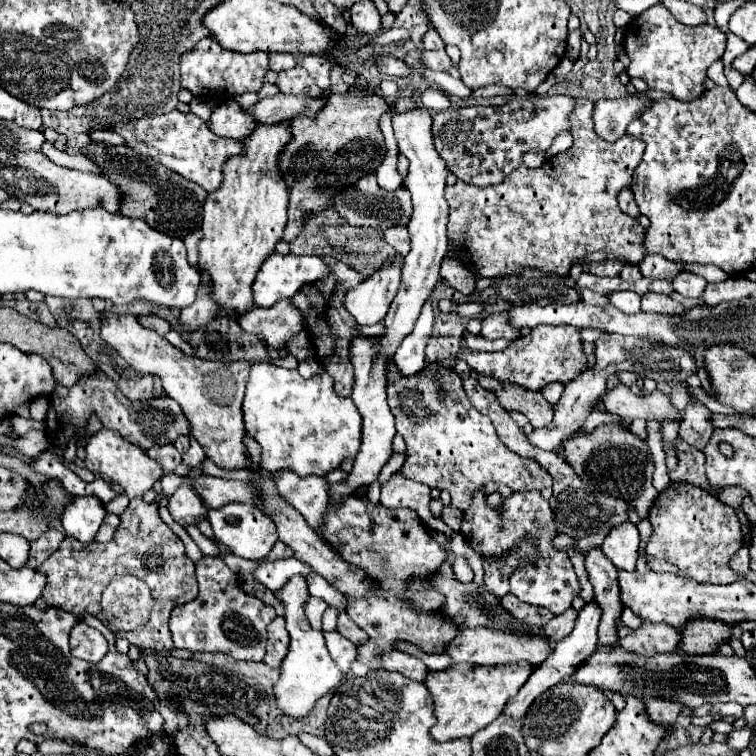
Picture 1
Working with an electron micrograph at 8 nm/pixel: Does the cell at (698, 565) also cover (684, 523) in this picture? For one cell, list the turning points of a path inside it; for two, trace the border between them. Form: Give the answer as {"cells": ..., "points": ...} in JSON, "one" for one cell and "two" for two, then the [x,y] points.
{"cells":"one","points":[[684,560]]}

